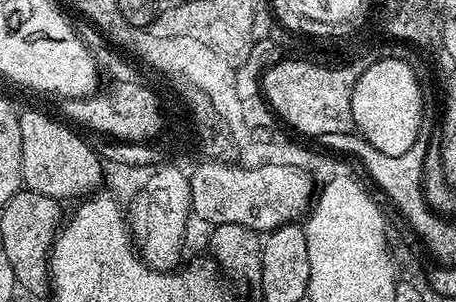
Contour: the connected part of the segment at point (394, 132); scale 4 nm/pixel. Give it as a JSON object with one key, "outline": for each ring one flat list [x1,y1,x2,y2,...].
{"outline":[[387,58,375,62,355,82,351,94,351,114,356,131,383,154,404,154,419,138,423,98,415,73,407,62]]}

